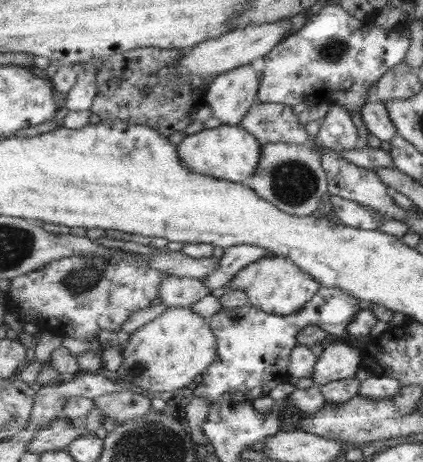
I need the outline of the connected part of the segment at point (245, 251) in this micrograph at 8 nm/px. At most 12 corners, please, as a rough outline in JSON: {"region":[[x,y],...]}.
{"region":[[256,245],[224,250],[218,271],[202,279],[212,291],[267,255]]}

